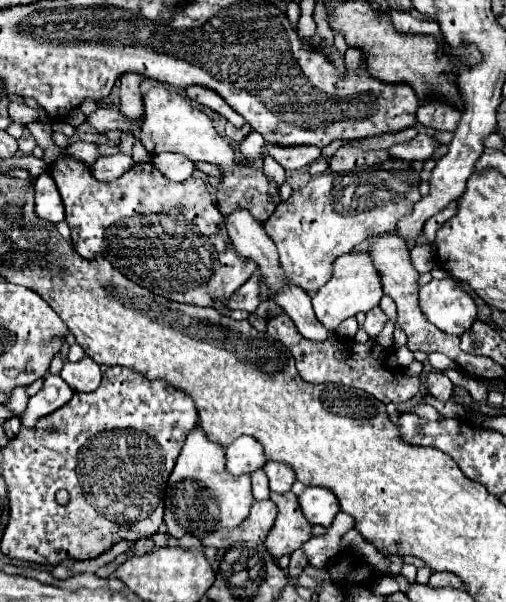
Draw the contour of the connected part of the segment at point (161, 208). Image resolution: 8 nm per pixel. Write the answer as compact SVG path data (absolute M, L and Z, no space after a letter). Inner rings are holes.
M61 156L51 166L49 174L53 176L65 204L65 222L71 228L73 248L83 258L89 260L95 254L103 254L117 270L157 296L173 302L211 306L221 314L231 314L231 310L225 308L223 302L229 300L231 294L253 276L257 266L251 260L241 258L233 248L227 236L225 220L213 204L207 192L207 184L201 178L173 182L165 178L153 164L145 162L135 164L121 178L103 184L91 176L83 162L71 156Z

